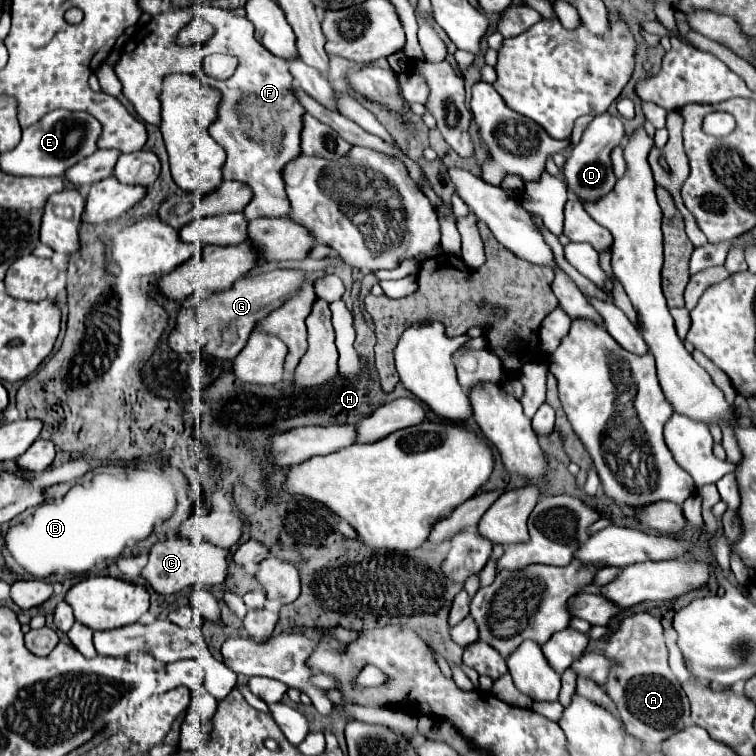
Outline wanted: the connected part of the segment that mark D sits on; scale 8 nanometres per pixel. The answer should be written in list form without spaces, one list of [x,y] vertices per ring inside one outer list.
[[[599,115],[587,125],[581,141],[573,147],[571,157],[567,159],[567,163],[563,167],[563,179],[569,187],[569,191],[575,193],[573,197],[585,199],[585,201],[595,201],[613,189],[615,175],[613,175],[613,165],[611,165],[609,155],[623,141],[623,137],[625,137],[625,127],[619,117]]]

